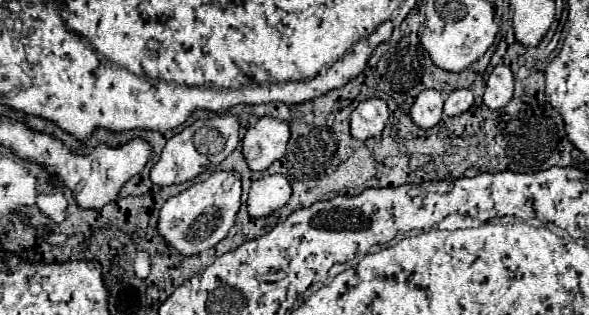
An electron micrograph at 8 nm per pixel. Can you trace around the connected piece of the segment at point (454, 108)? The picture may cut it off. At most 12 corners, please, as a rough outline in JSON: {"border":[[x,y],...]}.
{"border":[[457,88],[445,100],[443,112],[459,116],[473,104],[469,88]]}

